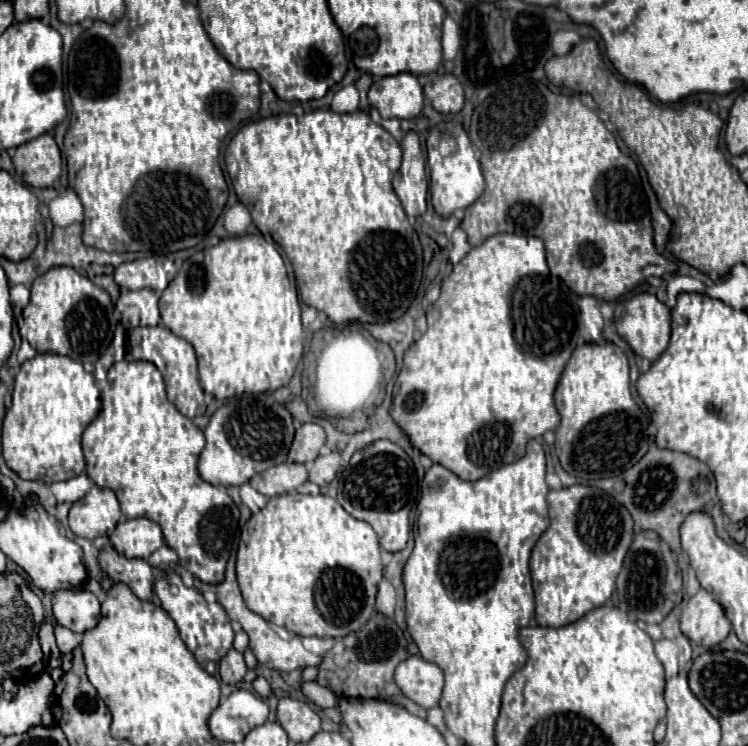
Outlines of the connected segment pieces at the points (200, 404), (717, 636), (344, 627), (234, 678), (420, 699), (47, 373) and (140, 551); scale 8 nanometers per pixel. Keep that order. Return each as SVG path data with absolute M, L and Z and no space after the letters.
M158 325L155 327L139 326L132 329L128 334L128 344L134 360L150 361L161 371L166 381L166 389L168 389L168 399L178 407L182 415L192 419L205 413L207 406L204 391L200 389L200 383L198 383L196 353L188 341L174 335L166 327Z
M700 589L686 603L680 619L680 629L696 645L714 647L728 637L732 625L714 595L706 589Z
M276 495L270 497L268 505L252 515L242 529L236 577L242 597L248 607L252 607L252 611L256 611L264 620L268 619L269 627L278 632L278 635L281 634L282 639L300 637L306 650L322 658L332 648L336 637L358 631L374 613L376 587L382 579L378 535L368 523L348 515L342 505L328 495Z
M230 649L226 653L226 657L218 663L220 665L220 679L228 685L234 685L238 681L242 681L244 673L246 673L246 663L244 663L244 657L240 651L236 649Z
M414 655L396 667L394 679L402 693L420 707L430 709L438 705L444 685L444 675L438 665L424 661L420 655Z
M56 353L36 355L34 359L26 361L14 379L12 405L4 417L2 451L6 465L12 471L16 471L22 479L42 481L42 483L66 481L80 475L86 469L80 437L86 425L98 415L98 409L100 409L100 391L94 385L94 377L86 373L78 361Z
M146 517L126 519L124 523L118 523L114 533L110 535L110 541L116 551L124 557L140 557L148 559L156 549L164 545L162 527Z

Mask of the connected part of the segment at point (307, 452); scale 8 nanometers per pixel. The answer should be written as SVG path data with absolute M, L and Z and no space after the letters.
M304 423L296 429L294 441L288 451L288 461L310 463L318 457L320 447L326 443L326 433L318 423Z

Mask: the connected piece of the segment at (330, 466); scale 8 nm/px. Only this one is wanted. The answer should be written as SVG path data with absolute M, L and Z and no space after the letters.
M332 451L330 455L320 455L320 457L312 463L312 467L310 467L310 471L308 471L308 479L324 489L324 487L336 477L336 471L338 471L340 463L342 463L342 457L340 457L340 453L336 453L336 451Z

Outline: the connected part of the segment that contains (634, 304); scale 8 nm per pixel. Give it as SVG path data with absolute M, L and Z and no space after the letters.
M652 293L634 295L632 299L622 303L622 309L624 309L624 313L616 324L618 335L634 349L636 355L656 361L666 351L668 341L670 341L670 333L672 333L670 309L664 303L660 303L656 299L656 295L652 295Z

